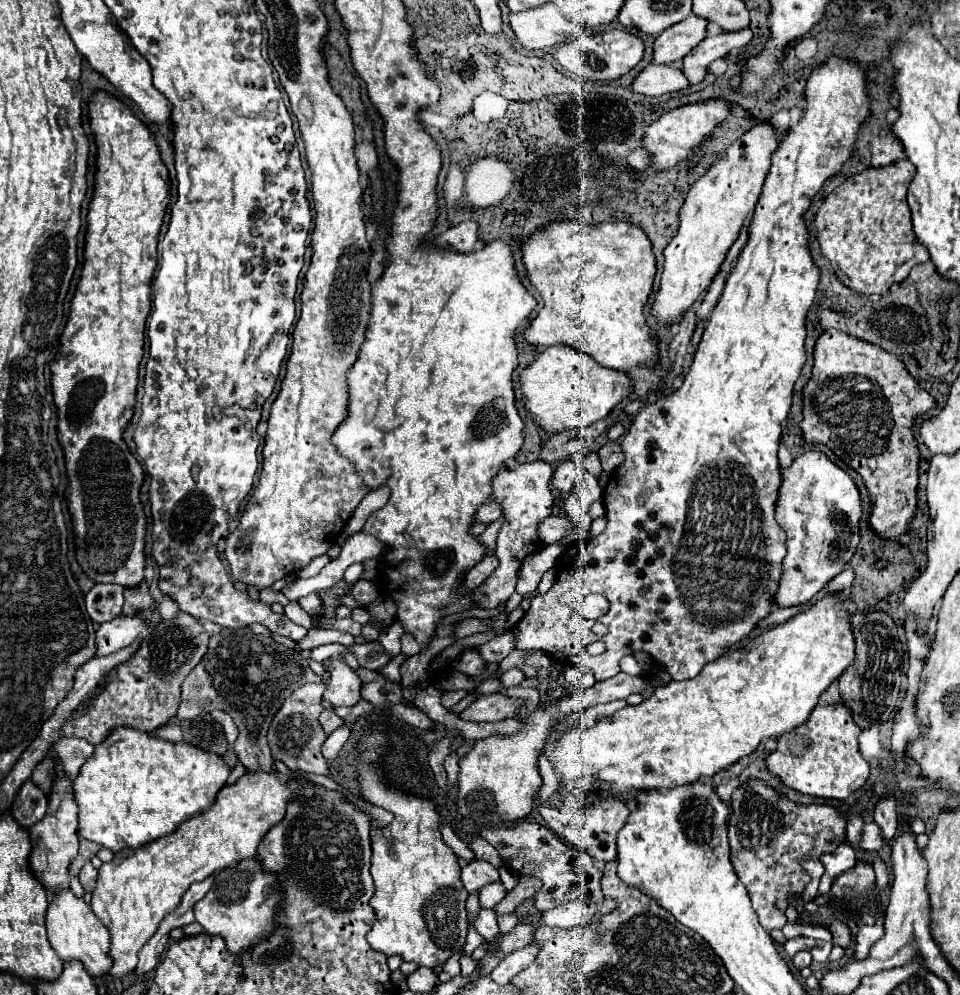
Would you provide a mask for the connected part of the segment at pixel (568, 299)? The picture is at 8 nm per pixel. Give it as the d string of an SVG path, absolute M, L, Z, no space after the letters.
M558 220L536 230L532 236L518 240L522 248L522 262L530 284L544 300L544 308L522 332L522 336L536 348L554 344L574 346L598 364L628 372L634 366L654 366L658 360L658 342L644 322L642 308L652 290L656 274L656 258L648 236L628 222L600 222L594 226L580 224L578 220Z

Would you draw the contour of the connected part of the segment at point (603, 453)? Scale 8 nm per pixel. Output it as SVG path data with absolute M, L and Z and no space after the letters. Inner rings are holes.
M604 444L598 450L598 456L600 456L600 462L602 462L602 470L606 474L616 472L622 466L622 462L624 462L624 454L622 454L620 444Z

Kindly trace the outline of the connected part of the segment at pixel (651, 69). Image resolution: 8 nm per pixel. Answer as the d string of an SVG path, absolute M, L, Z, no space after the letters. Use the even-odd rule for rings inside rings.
M648 64L634 80L632 90L644 96L662 96L668 92L678 92L688 88L690 82L686 80L684 72L678 66L658 66Z

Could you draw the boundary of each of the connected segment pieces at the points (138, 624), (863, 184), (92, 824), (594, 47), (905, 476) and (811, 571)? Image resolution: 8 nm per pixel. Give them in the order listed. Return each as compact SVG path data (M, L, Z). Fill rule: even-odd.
M118 616L100 624L96 632L96 656L108 656L130 646L144 628L146 624L138 616Z
M906 158L884 168L866 168L836 186L816 212L816 240L824 258L836 272L846 276L844 284L858 294L882 296L892 284L906 280L916 264L930 258L928 250L916 244L916 234L912 232L906 202L912 176L914 168Z
M116 728L102 744L98 744L94 754L82 764L76 776L74 794L80 808L78 826L82 826L82 832L78 830L78 834L90 842L110 848L112 852L140 848L160 836L170 834L174 826L182 824L184 820L206 812L220 788L226 784L228 776L230 770L226 762L212 752L194 748L184 742L172 744L136 728Z
M612 28L612 30L606 30L606 32L598 32L598 34L592 34L592 36L586 36L586 38L576 38L564 46L560 46L556 52L554 52L554 58L570 72L582 76L582 78L588 78L588 80L602 80L602 82L610 82L610 80L616 80L624 74L628 74L644 56L644 42L624 30L624 28Z
M826 330L818 340L816 340L816 346L814 346L814 370L812 370L812 378L806 382L804 390L802 390L802 398L804 398L804 408L802 408L802 414L804 414L804 420L800 422L800 428L802 428L802 436L806 442L810 444L824 444L828 446L846 466L850 466L852 470L856 470L862 480L864 480L864 486L868 490L868 496L872 500L872 510L870 510L870 528L884 540L888 538L898 538L902 532L908 530L908 522L912 520L914 512L916 512L916 486L918 486L918 446L916 446L916 440L914 440L914 434L912 434L912 424L914 424L914 418L918 414L924 414L932 408L936 408L936 402L934 398L926 392L926 390L920 390L918 382L908 374L906 366L902 360L898 360L896 356L884 352L880 346L876 344L868 344L864 340L858 340L854 336L848 336L840 330Z
M804 452L798 456L790 468L782 470L782 486L776 504L776 522L784 528L788 540L788 554L784 558L784 576L780 580L780 588L776 594L776 606L798 606L808 604L836 574L844 570L844 566L852 560L856 546L860 542L860 494L856 490L854 480L848 472L830 462L822 452Z

